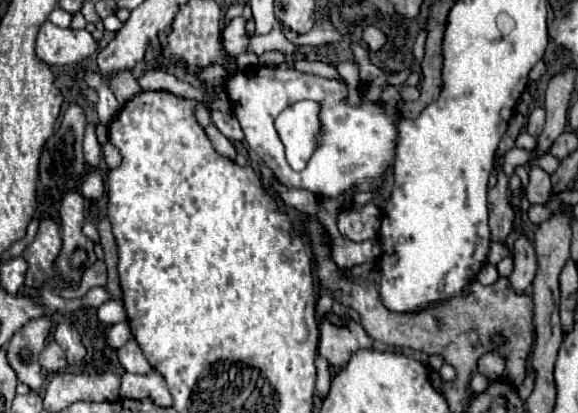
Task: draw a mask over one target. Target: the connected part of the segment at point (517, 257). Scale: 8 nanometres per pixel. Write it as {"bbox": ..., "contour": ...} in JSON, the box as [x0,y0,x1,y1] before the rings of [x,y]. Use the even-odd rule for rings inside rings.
{"bbox":[510,234,536,292],"contour":[[[524,234],[516,238],[512,258],[514,258],[514,270],[510,274],[510,284],[516,292],[524,292],[530,288],[532,278],[536,274],[536,254],[530,240]]]}

